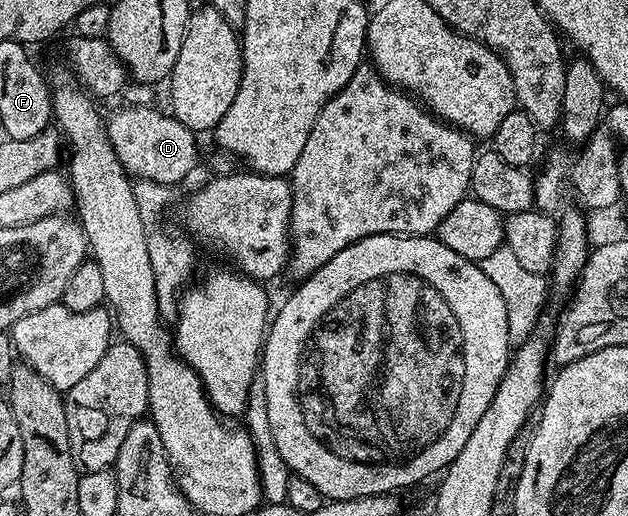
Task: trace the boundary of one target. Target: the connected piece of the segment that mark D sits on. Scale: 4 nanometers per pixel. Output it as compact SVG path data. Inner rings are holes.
M124 104L123 109L116 111L112 117L106 118L107 138L113 147L113 151L119 156L124 170L132 178L141 181L156 181L162 185L178 186L178 181L183 181L195 169L199 161L199 145L195 142L196 134L189 127L185 127L170 112L155 109L154 104L129 105Z

